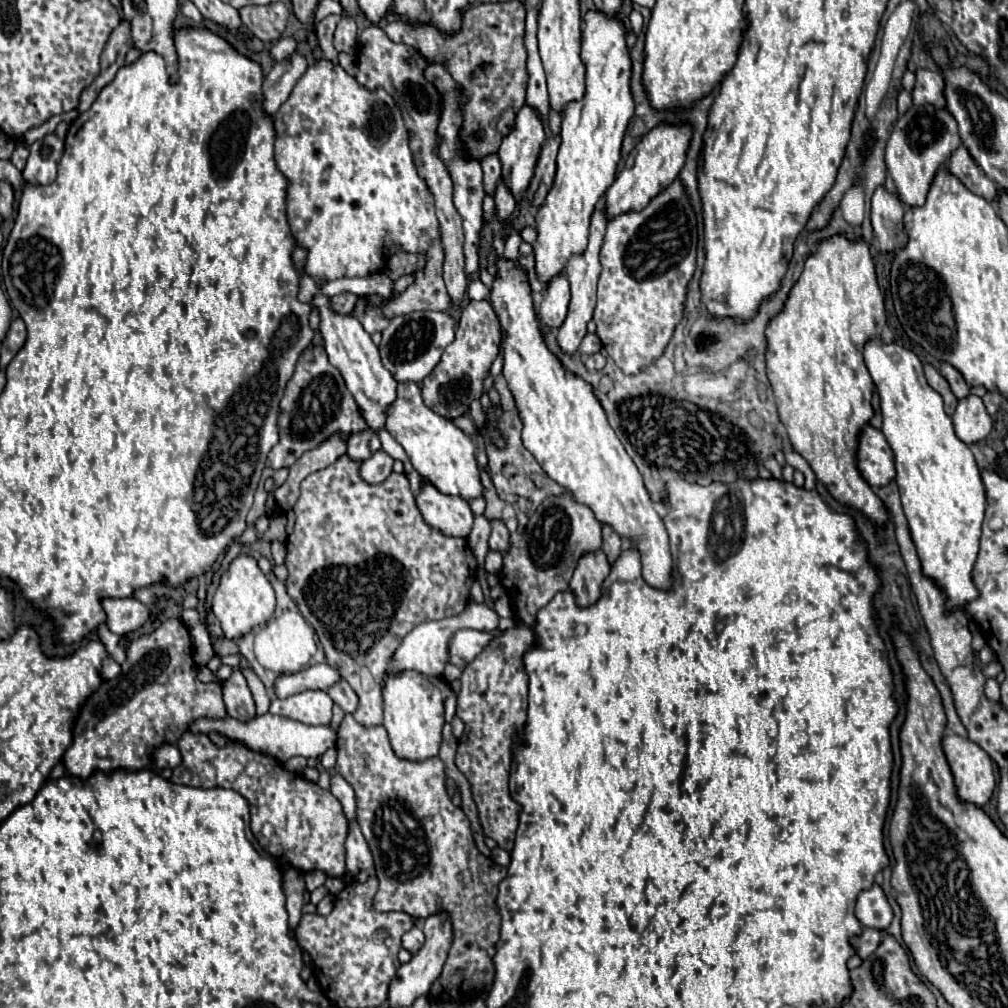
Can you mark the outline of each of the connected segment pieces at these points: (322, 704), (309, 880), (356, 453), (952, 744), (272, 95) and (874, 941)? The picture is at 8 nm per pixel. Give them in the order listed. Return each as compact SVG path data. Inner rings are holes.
M301 692L289 698L275 698L271 702L269 712L277 716L285 716L303 724L329 724L331 722L333 700L327 692Z
M307 872L307 874L305 874L305 884L307 884L307 892L313 892L315 888L323 886L325 878L327 878L327 876L325 876L323 872Z
M371 430L361 432L357 436L349 436L347 440L347 456L355 462L365 462L371 458L371 450L369 450L369 438L371 438Z
M947 734L943 738L943 750L949 760L959 798L973 802L975 806L987 804L995 790L995 774L989 754L975 742L957 734Z
M291 54L289 58L277 62L273 70L263 80L263 110L273 116L279 106L289 98L293 86L307 70L307 60L299 54Z
M863 928L861 936L853 938L851 944L857 948L857 954L861 958L867 958L869 954L873 954L877 950L877 946L881 944L881 932L879 930L871 930L871 928Z

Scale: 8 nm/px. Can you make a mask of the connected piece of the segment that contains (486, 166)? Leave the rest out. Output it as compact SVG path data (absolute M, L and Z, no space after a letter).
M497 154L485 158L481 162L481 166L483 166L483 186L485 186L485 194L487 196L493 196L495 190L497 190L499 178L501 178L501 164L499 164Z

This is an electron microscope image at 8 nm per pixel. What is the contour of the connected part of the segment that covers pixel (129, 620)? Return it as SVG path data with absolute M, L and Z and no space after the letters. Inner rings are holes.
M107 598L103 600L103 608L107 612L109 630L119 636L137 632L151 616L149 606L135 598Z

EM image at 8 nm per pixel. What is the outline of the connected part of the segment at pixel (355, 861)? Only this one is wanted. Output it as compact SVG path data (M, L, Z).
M357 822L349 824L349 836L345 842L345 850L347 850L347 872L351 878L361 870L365 870L365 872L373 870L373 858L371 858L369 846L367 846Z

